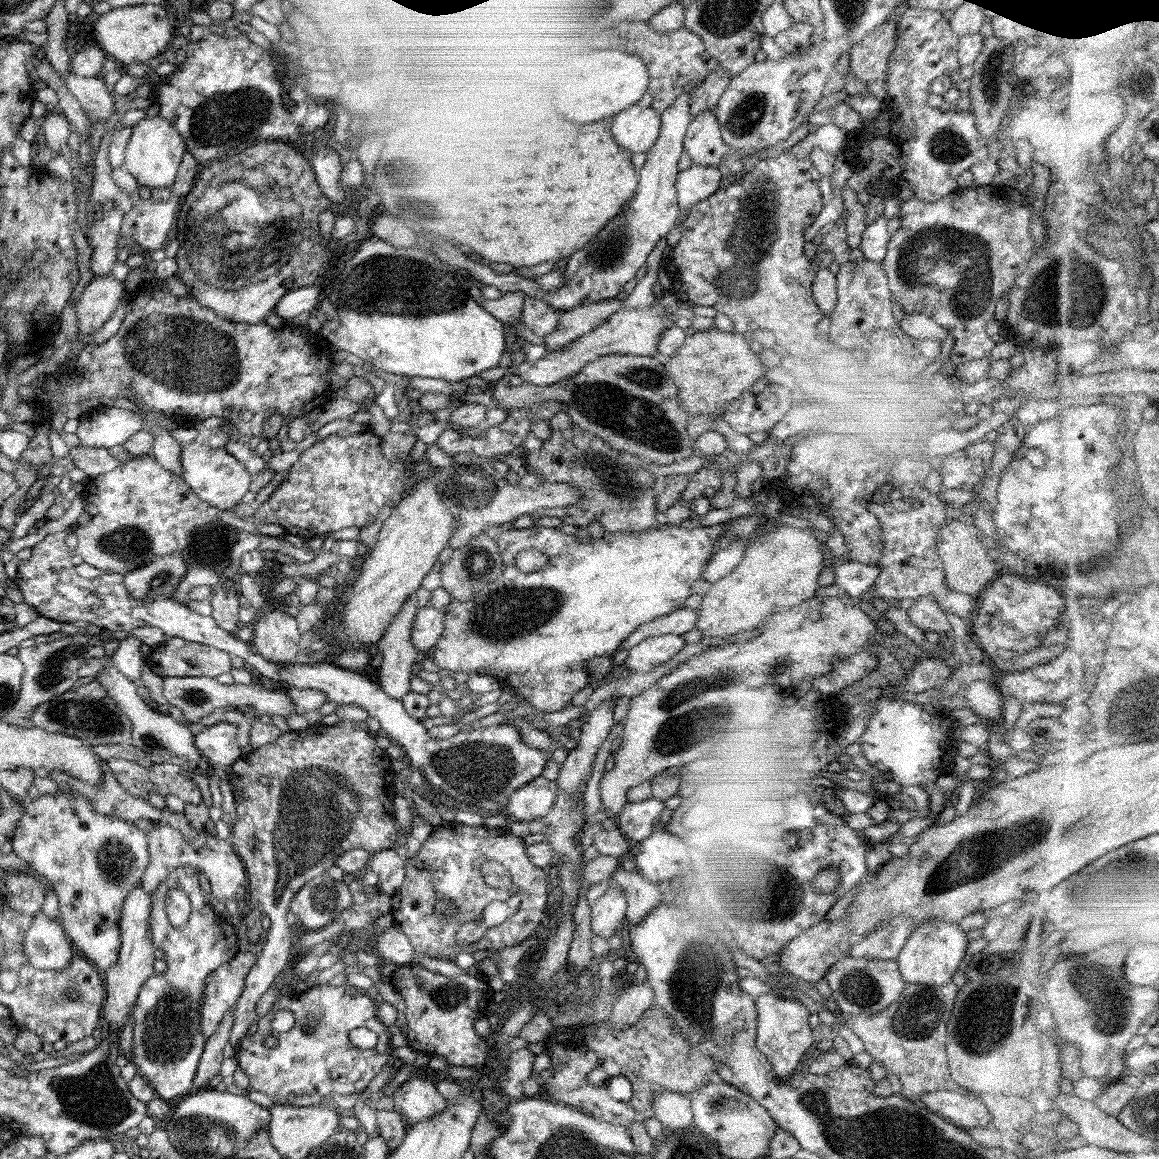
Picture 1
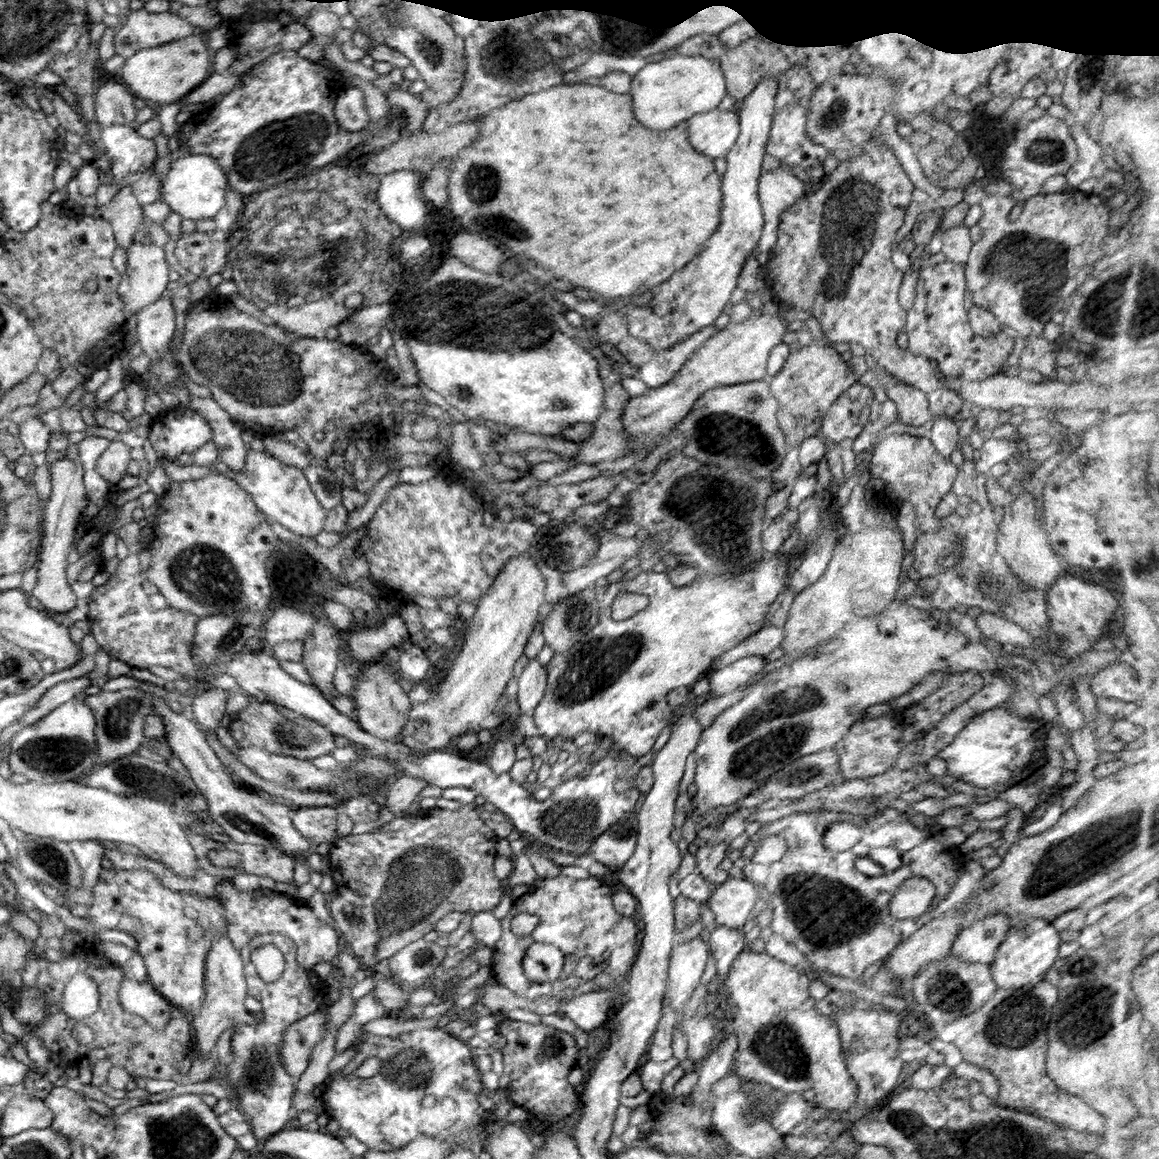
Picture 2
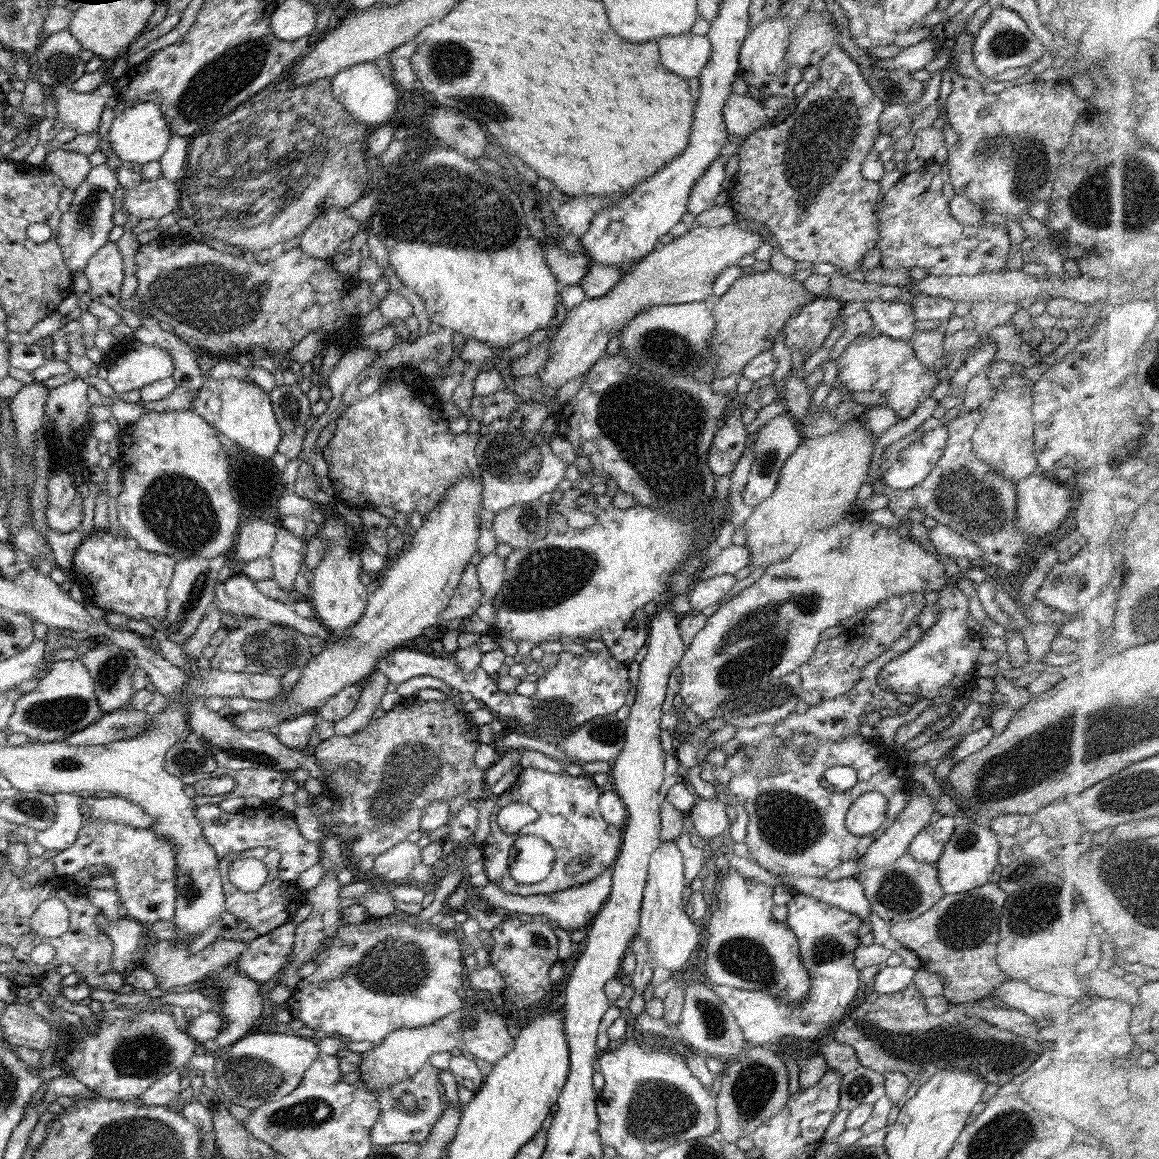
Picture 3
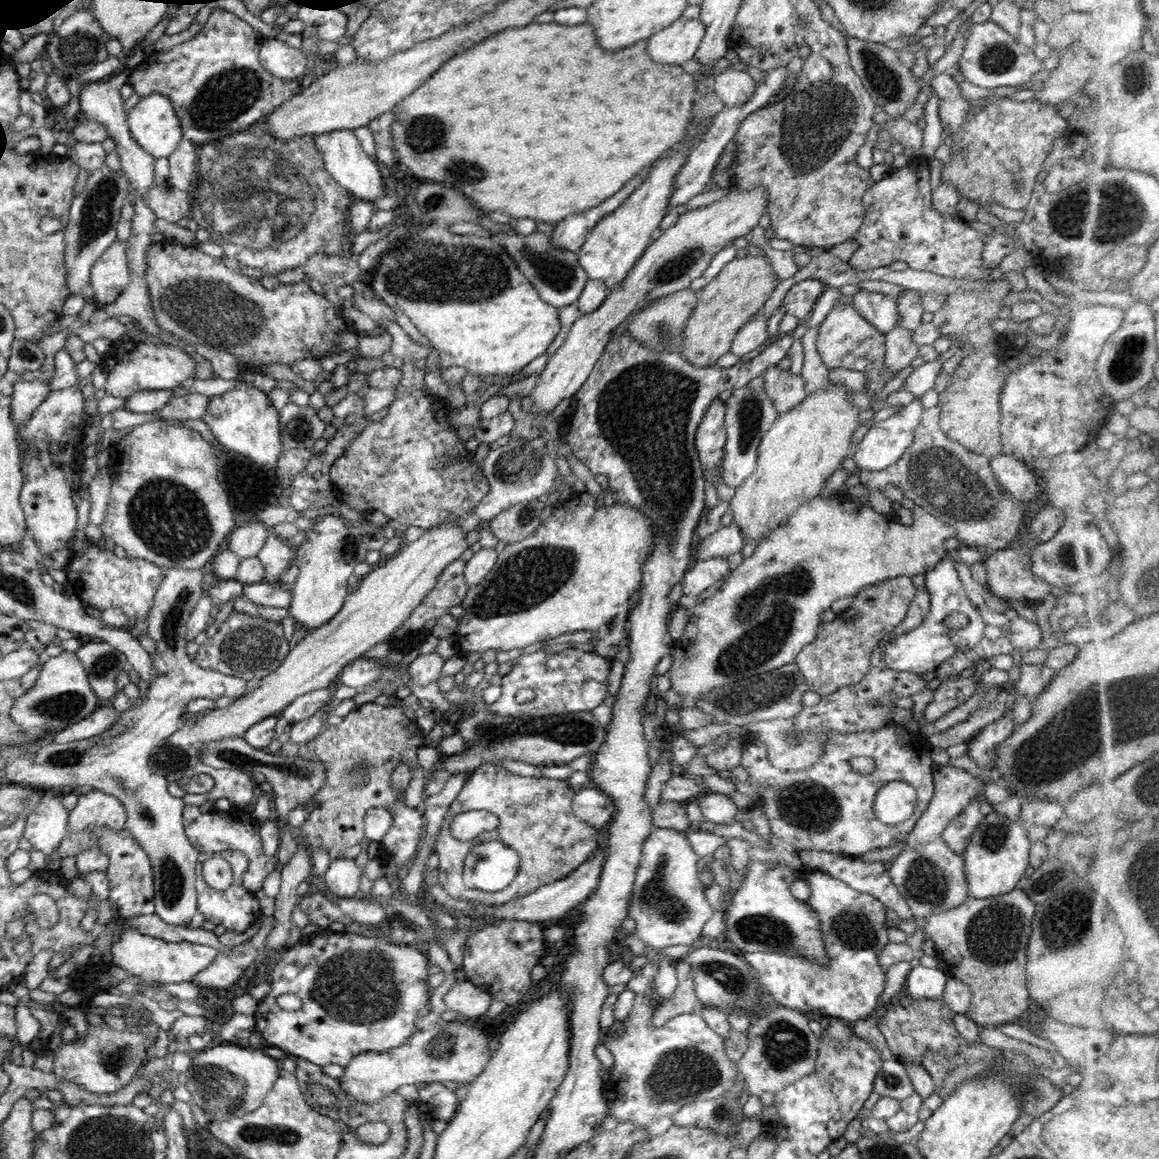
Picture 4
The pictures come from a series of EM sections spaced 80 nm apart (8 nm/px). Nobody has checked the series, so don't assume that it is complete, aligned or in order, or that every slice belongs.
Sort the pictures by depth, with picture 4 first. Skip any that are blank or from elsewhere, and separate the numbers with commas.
4, 3, 2, 1

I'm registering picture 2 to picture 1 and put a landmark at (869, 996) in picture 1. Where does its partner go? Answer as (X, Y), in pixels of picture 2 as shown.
(963, 1007)

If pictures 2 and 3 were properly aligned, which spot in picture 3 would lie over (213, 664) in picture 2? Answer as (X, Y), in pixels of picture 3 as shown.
(194, 602)

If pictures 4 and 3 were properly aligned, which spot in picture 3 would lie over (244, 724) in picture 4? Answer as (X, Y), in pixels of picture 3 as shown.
(274, 723)

